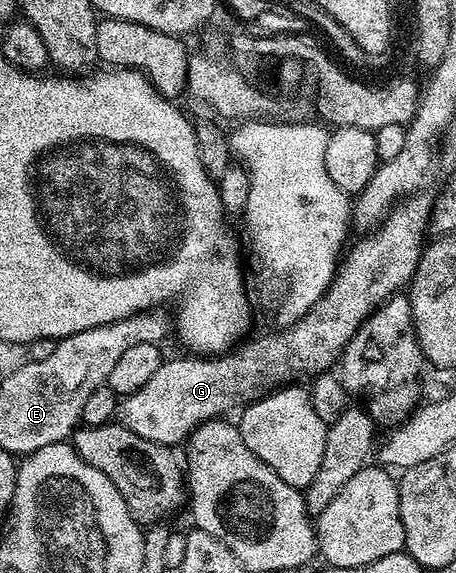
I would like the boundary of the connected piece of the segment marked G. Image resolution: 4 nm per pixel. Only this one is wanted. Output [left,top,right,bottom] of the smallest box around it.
[115,195,434,446]

